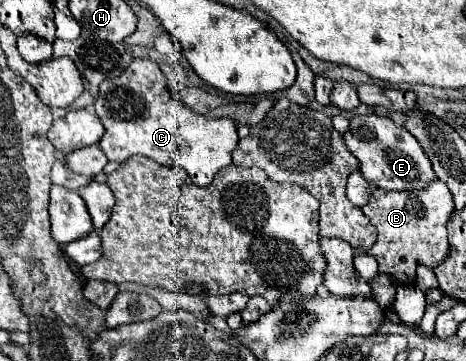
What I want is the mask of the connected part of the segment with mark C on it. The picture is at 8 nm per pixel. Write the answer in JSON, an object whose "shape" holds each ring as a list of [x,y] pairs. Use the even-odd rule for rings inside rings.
{"shape":[[[136,58],[118,78],[104,80],[100,84],[100,94],[94,102],[94,106],[96,106],[98,118],[102,120],[102,124],[106,128],[106,132],[100,140],[100,148],[104,150],[108,160],[124,162],[134,154],[144,154],[144,156],[156,160],[158,164],[182,166],[190,174],[190,178],[196,186],[208,186],[220,168],[232,164],[232,152],[238,144],[238,130],[236,130],[234,120],[230,120],[230,118],[212,120],[202,114],[192,112],[188,106],[184,106],[174,96],[172,86],[170,86],[166,74],[160,70],[160,66],[148,58]]]}

